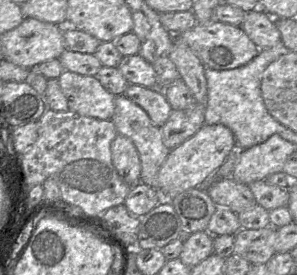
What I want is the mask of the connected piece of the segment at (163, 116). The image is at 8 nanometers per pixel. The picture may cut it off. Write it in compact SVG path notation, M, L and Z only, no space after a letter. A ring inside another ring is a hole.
M129 84L124 95L143 108L151 121L158 127L162 127L171 114L171 105L164 92L158 88Z

